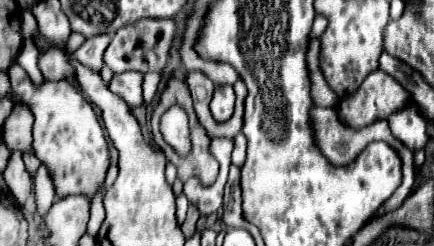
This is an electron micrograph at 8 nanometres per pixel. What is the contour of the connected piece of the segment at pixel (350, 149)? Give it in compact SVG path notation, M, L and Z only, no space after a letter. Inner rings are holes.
M312 108L312 110L310 110L310 124L312 124L312 134L314 134L314 142L316 142L316 146L320 148L320 152L322 152L328 160L332 160L334 166L348 166L348 164L352 164L352 162L356 160L356 156L358 156L358 154L360 154L370 142L380 142L380 140L382 140L382 142L390 144L390 146L398 152L398 156L400 156L400 160L402 160L402 174L408 174L408 182L402 184L402 186L400 186L400 188L388 198L388 202L382 204L382 208L378 208L378 212L374 214L374 218L384 216L386 212L396 210L396 208L404 202L404 198L406 198L410 186L414 184L412 152L410 152L408 148L404 148L396 138L392 138L386 120L378 120L376 124L370 124L368 128L362 128L362 130L356 130L356 132L348 134L348 128L342 128L342 124L338 122L338 116L336 116L336 110L334 110L334 108Z

